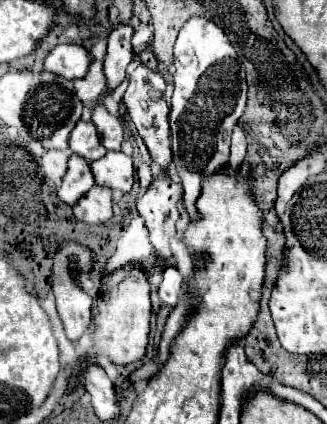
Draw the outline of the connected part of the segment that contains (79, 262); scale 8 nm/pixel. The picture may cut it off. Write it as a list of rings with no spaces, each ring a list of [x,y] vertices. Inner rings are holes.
[[[62,241],[58,243],[58,249],[54,253],[54,267],[52,267],[52,289],[56,297],[56,307],[58,315],[64,323],[66,337],[70,341],[78,341],[82,331],[86,329],[90,321],[90,309],[92,309],[92,297],[80,287],[80,277],[88,275],[92,265],[94,265],[94,251],[78,241]]]

